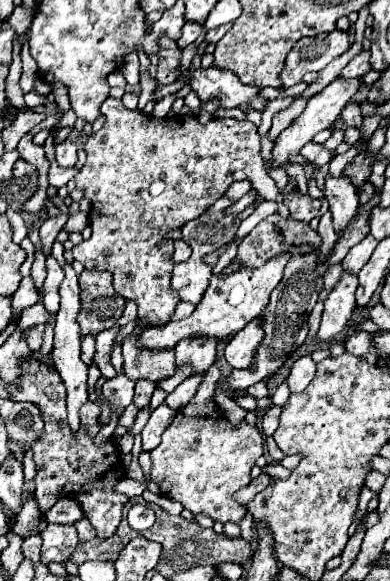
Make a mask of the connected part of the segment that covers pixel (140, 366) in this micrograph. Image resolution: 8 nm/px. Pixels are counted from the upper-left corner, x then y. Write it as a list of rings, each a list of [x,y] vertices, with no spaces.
[[[132,342],[122,344],[122,354],[124,354],[124,374],[130,380],[160,380],[168,378],[174,374],[174,352],[172,350],[162,350],[162,352],[152,352],[152,350],[142,350],[134,346]]]

